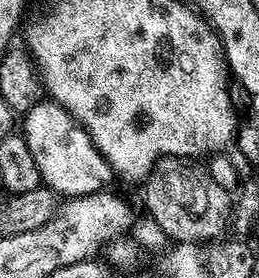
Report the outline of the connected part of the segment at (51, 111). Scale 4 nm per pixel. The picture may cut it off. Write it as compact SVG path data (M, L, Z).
M45 98L38 106L23 113L22 134L26 138L26 146L30 146L34 163L38 165L43 187L61 197L93 196L96 192L105 191L109 187L108 183L114 180L111 166L96 149L88 129L55 100Z

